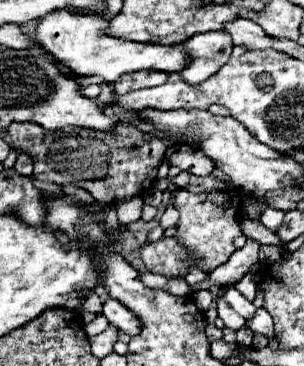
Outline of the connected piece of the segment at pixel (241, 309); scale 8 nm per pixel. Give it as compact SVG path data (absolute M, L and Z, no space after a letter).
M234 286L232 288L228 288L226 290L226 294L224 294L224 300L240 314L240 316L244 316L246 320L250 320L252 316L254 316L254 310L256 310L256 306L252 304L252 302L248 302Z

